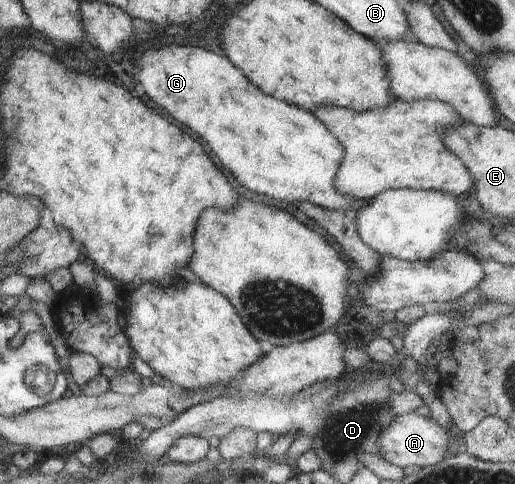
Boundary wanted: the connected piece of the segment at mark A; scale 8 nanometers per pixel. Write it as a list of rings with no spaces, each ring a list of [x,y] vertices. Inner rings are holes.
[[[414,412],[389,417],[387,427],[379,432],[377,438],[378,455],[388,463],[404,468],[405,466],[426,467],[441,461],[449,445],[447,430],[431,419],[416,415]]]

